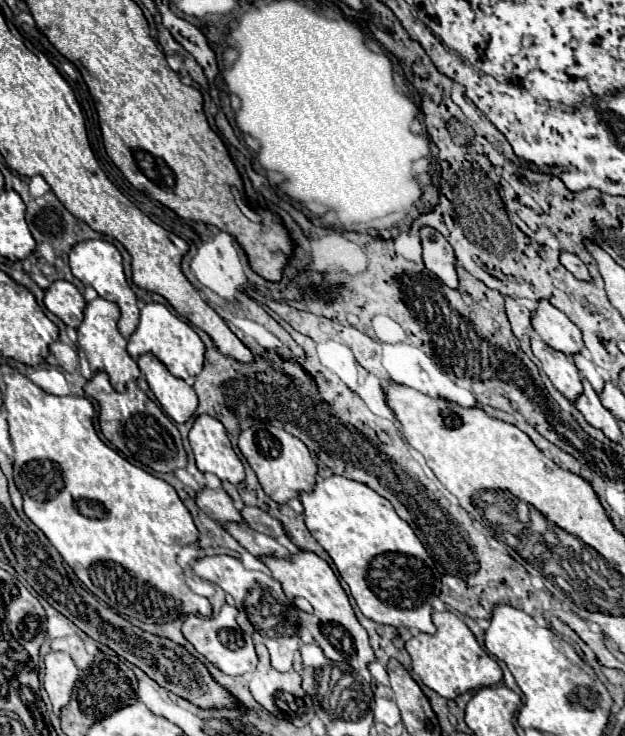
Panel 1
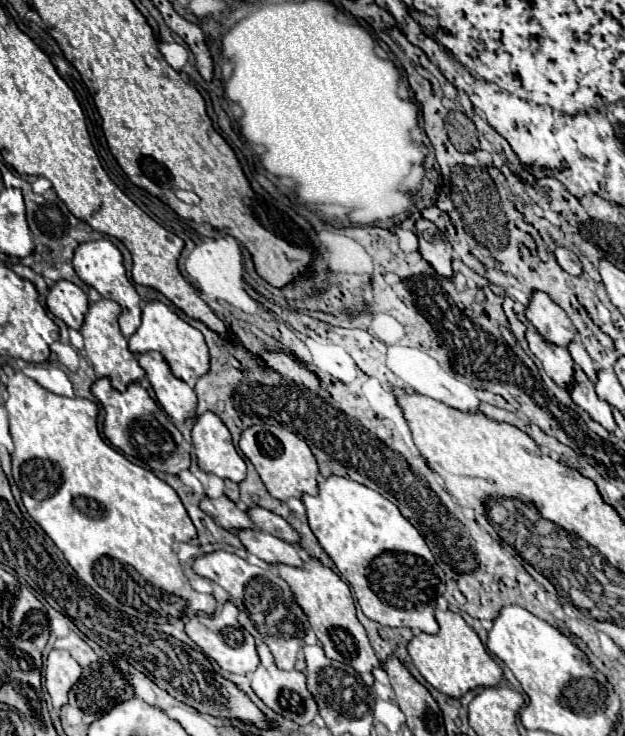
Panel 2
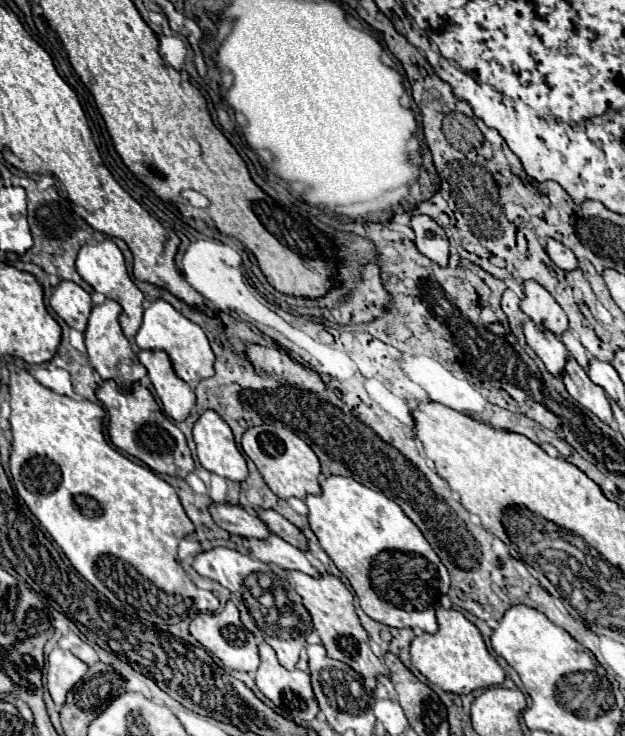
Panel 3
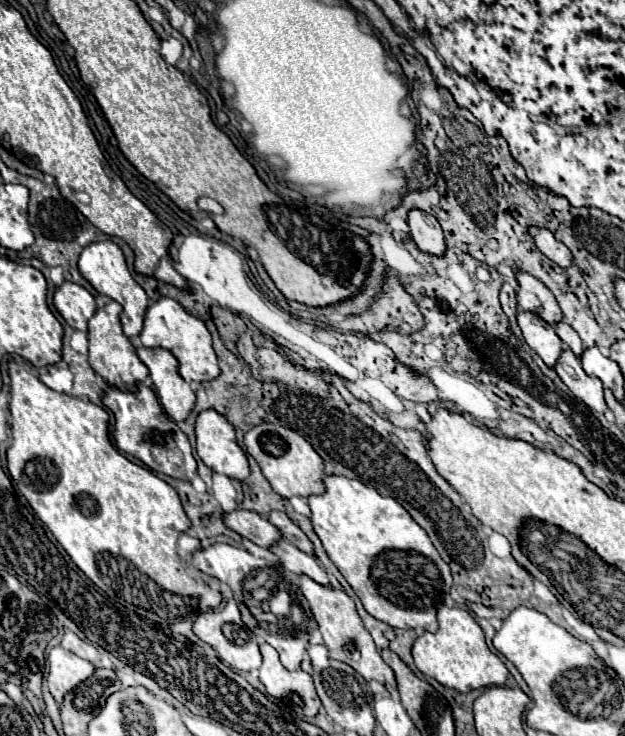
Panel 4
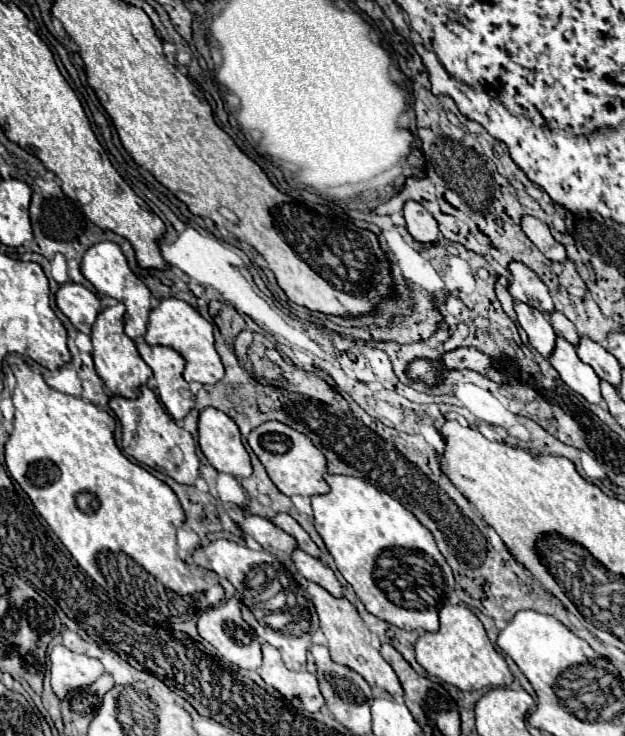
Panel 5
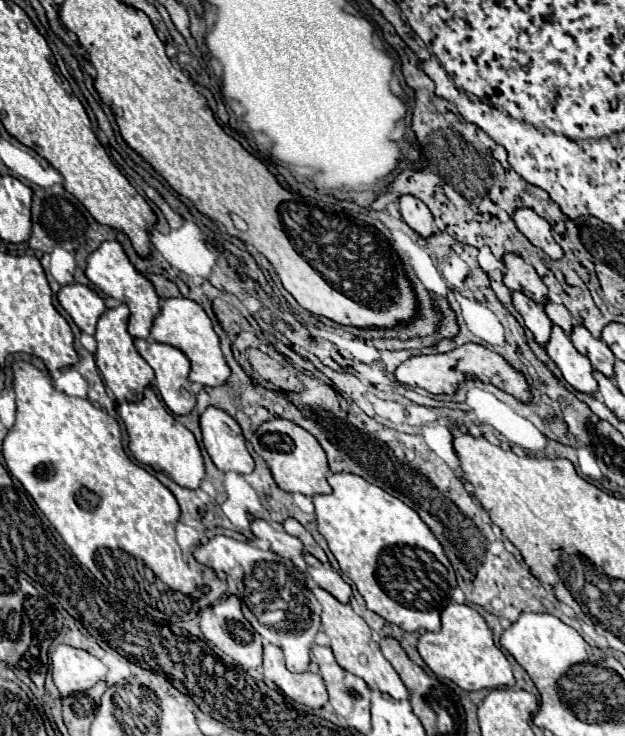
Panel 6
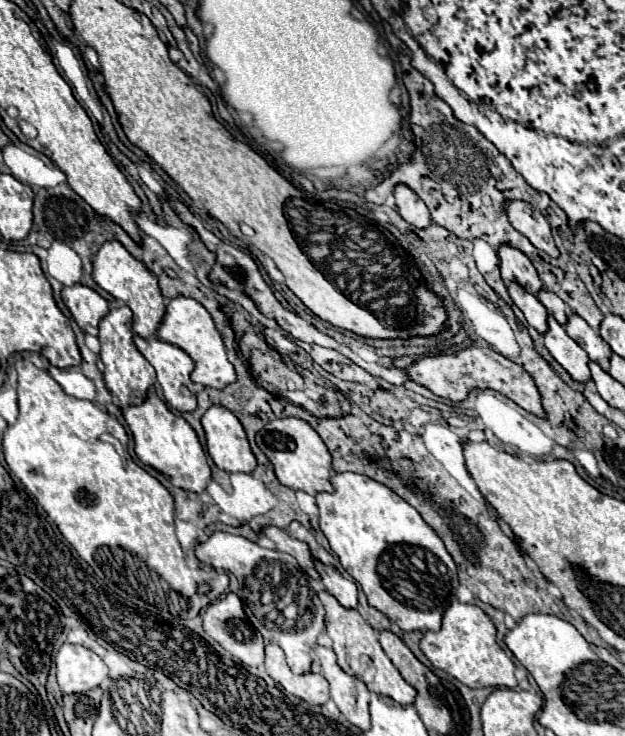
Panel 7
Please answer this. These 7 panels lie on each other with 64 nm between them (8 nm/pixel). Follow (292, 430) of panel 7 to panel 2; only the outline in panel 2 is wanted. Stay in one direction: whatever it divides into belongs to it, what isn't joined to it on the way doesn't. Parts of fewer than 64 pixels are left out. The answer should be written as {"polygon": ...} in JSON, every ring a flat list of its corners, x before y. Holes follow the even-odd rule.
{"polygon":[[250,426,242,432,240,450,254,464,264,486,274,498,286,502,288,498,302,498,302,494,318,494,318,462,308,444,292,432,276,426]]}

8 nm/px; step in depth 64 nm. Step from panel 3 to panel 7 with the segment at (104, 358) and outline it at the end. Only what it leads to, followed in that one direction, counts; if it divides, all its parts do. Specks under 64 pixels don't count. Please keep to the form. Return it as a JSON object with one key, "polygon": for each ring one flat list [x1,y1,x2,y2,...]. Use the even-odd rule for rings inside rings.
{"polygon":[[120,306,116,310,110,310,108,316,102,318,100,322,100,360,104,364,104,382,106,388,112,392,112,396,118,400,120,408,126,406,138,406,146,400,148,388,154,386,156,382,156,372,152,368,152,364,136,350,134,342,132,342,132,310,128,306]]}

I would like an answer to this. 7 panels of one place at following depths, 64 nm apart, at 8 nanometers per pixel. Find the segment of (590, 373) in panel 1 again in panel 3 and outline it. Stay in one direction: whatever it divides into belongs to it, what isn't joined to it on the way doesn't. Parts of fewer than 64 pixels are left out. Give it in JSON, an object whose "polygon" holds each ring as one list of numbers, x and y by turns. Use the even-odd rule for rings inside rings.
{"polygon":[[570,330,562,332,560,340,562,340,562,342,564,342,564,346,568,348,568,352,578,360,578,364,580,364,582,368,586,368,586,366,588,366,588,354,586,354,586,348,582,348,580,340,578,340]]}

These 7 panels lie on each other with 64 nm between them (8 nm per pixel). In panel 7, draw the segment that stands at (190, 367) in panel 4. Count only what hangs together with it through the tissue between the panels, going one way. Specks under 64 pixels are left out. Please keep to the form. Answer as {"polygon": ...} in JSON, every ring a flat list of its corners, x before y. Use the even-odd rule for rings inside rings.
{"polygon":[[186,296,172,298,166,306,166,314,164,314,162,324,160,324,156,334,164,342,180,346,194,360,196,368,192,372,192,382,208,386,208,388,222,390,236,380,236,370,226,356,224,340,222,340,220,332,216,330,216,324,214,324,212,316,208,314,208,310,198,300,186,298]]}

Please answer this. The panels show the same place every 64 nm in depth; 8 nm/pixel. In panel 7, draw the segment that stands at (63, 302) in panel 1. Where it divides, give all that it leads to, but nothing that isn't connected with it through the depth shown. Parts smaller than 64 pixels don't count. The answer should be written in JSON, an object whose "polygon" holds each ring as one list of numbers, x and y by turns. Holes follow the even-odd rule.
{"polygon":[[76,284,62,290,62,300,70,308,76,324,92,336,98,336,100,320,110,312,108,302,86,284]]}

